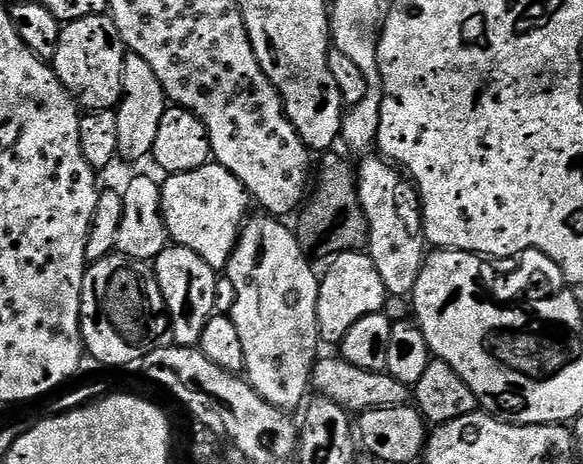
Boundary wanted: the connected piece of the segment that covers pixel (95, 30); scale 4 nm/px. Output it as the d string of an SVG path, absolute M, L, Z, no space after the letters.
M84 17L68 22L62 28L59 51L55 51L51 64L63 87L82 110L113 109L121 102L126 52L123 39L119 35L119 27L115 27L112 17Z

